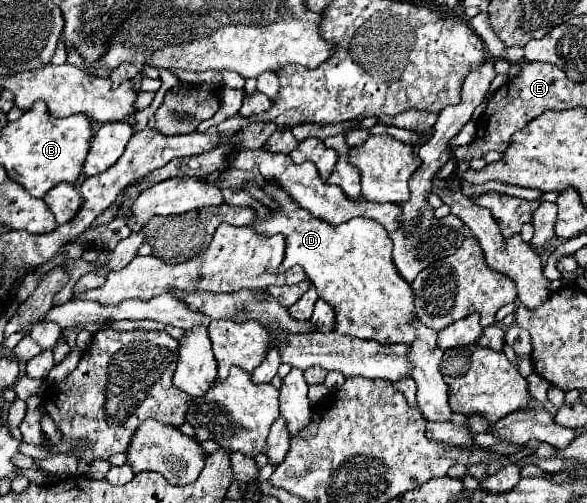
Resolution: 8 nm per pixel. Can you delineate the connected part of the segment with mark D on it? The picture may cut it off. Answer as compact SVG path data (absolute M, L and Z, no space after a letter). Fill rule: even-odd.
M224 169L218 177L218 189L244 189L244 183L256 183L276 199L278 209L268 209L270 215L260 219L254 215L252 229L262 237L282 233L286 237L286 253L280 271L288 271L300 265L306 277L314 283L318 297L328 301L336 311L336 331L340 335L352 335L358 339L372 339L378 343L412 343L414 327L410 319L414 315L412 287L400 277L392 263L392 241L388 231L368 219L354 217L342 225L330 225L328 221L312 217L308 211L298 207L286 191L280 191L276 183L254 177L250 171L228 171Z

